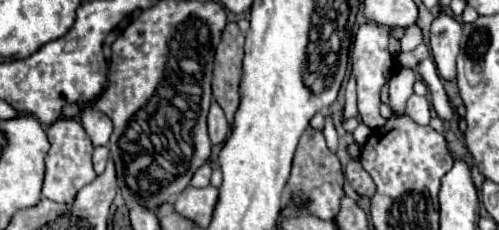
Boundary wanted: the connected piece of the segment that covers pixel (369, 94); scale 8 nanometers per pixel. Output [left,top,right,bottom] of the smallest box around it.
[352,22,396,130]

